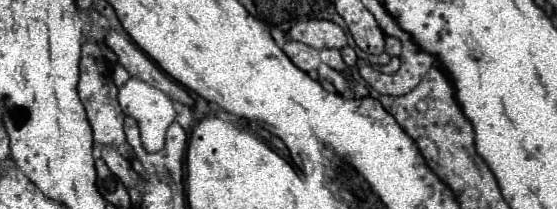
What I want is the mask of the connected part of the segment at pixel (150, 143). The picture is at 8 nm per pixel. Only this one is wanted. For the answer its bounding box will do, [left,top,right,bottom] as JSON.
[118,78,176,152]

